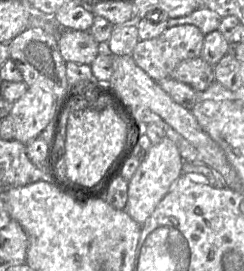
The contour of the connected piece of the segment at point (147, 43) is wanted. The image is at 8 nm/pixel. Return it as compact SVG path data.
M190 24L167 28L158 37L140 40L133 49L131 56L135 63L154 81L170 78L171 72L184 60L198 58L201 55L205 35L201 30Z

